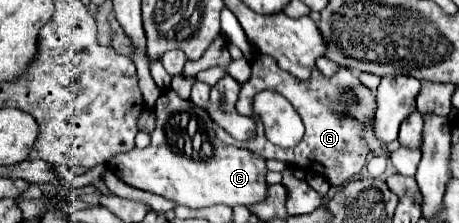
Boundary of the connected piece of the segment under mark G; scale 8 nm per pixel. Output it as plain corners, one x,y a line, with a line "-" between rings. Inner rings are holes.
255,56
251,62
251,78
241,86
239,100
237,100
237,112
251,112
253,96
261,90
277,90
279,94
287,96
287,100
295,106
297,112
301,112
301,120
305,124
305,138
295,148
277,148
269,144
261,134
259,138
249,138
243,142
233,140
223,128
217,130
217,136
233,146
247,148
255,154
261,154
265,158
277,158
287,162
289,166
325,166
325,168
303,168
309,174
323,174
331,186
339,186
345,180
351,180
361,168
365,166
365,158
369,154
367,144
361,140
361,130
367,122
367,118
375,112
375,96
373,92
361,84
357,74
353,70
341,70
331,78
325,78
319,70
313,70
309,80
297,80
289,72
283,72
277,62
271,56

